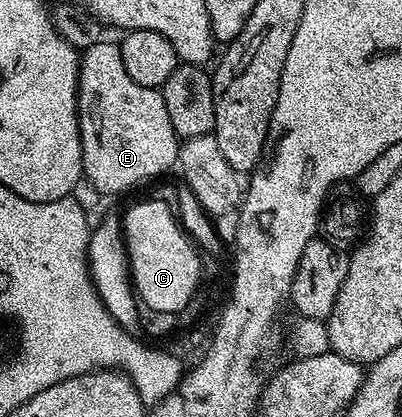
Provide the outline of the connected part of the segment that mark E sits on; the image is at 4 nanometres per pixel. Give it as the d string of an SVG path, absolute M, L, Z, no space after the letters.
M101 39L83 50L78 107L84 177L100 193L124 193L151 177L162 176L177 164L182 141L174 131L174 123L170 123L164 94L130 79L115 40Z

